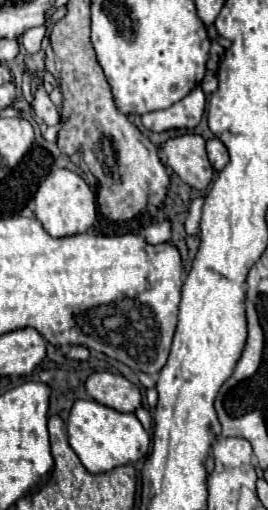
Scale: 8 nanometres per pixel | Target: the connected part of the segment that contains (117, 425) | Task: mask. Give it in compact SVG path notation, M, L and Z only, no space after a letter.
M76 400L68 418L68 438L72 450L90 474L110 472L116 466L138 462L148 454L150 434L142 428L136 414L122 414L94 400Z

